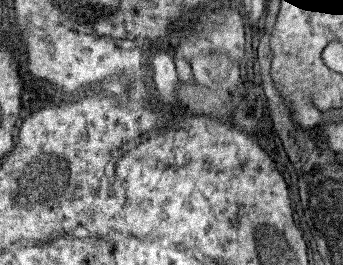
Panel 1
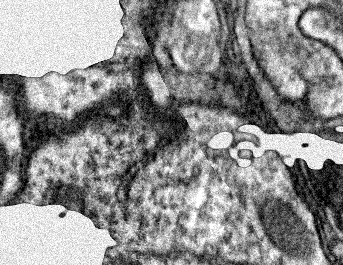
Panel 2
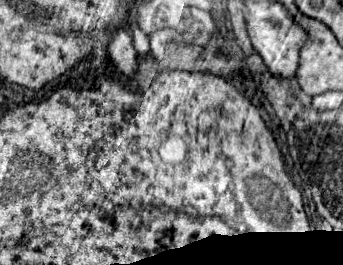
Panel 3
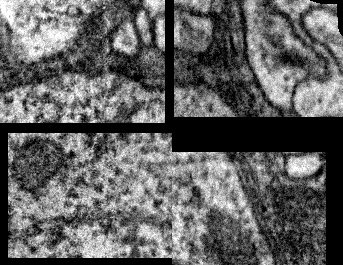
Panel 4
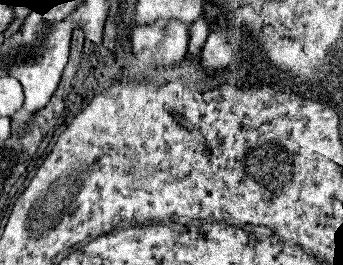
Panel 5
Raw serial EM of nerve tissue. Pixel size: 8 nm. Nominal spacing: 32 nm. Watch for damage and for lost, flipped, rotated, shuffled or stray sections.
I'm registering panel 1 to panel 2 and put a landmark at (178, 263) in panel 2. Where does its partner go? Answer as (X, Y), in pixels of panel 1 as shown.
(155, 247)

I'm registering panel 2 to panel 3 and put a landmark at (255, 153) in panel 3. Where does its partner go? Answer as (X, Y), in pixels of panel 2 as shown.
(265, 174)

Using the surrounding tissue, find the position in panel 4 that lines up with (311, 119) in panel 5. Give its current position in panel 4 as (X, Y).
(21, 100)

